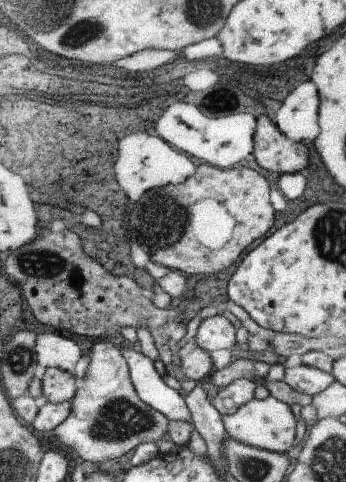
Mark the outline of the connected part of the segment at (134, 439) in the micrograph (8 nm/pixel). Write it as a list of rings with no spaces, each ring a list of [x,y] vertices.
[[[98,341],[91,349],[92,363],[72,401],[72,413],[54,430],[57,439],[74,449],[83,461],[93,464],[120,459],[141,444],[162,440],[170,431],[170,421],[142,400],[134,388],[130,365],[116,341]]]

